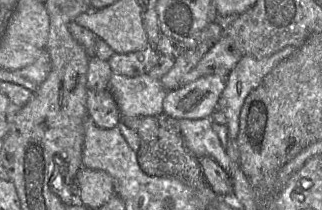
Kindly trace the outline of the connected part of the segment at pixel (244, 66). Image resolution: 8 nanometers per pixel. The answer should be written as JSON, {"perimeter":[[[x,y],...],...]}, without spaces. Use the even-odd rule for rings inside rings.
{"perimeter":[[[287,46],[281,51],[264,58],[242,56],[227,76],[226,87],[218,101],[217,110],[227,118],[228,137],[236,139],[239,133],[239,117],[242,106],[252,90],[281,61],[291,56],[296,47]]]}

